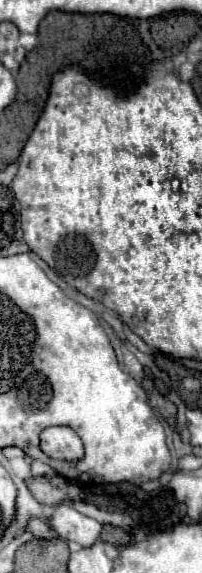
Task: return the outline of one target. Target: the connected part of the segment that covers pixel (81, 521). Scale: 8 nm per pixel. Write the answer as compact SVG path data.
M57 504L51 508L51 514L47 518L47 524L51 530L57 532L59 538L77 542L79 546L91 546L101 532L101 524L65 504Z

